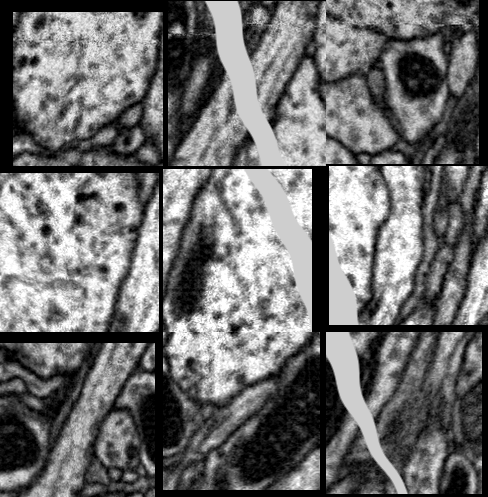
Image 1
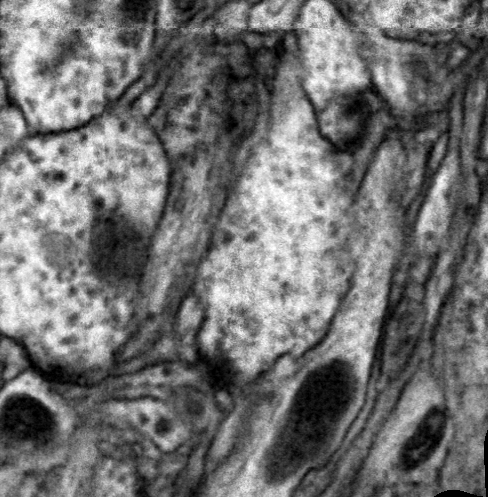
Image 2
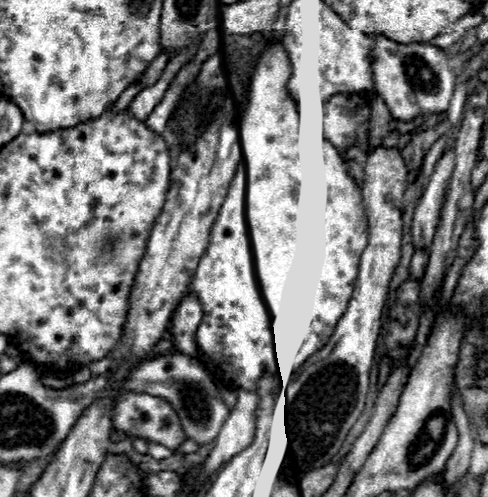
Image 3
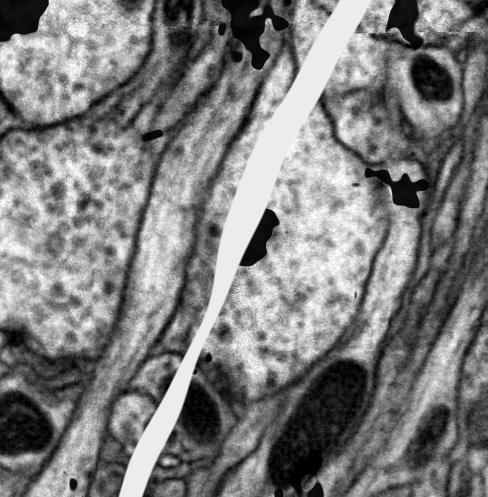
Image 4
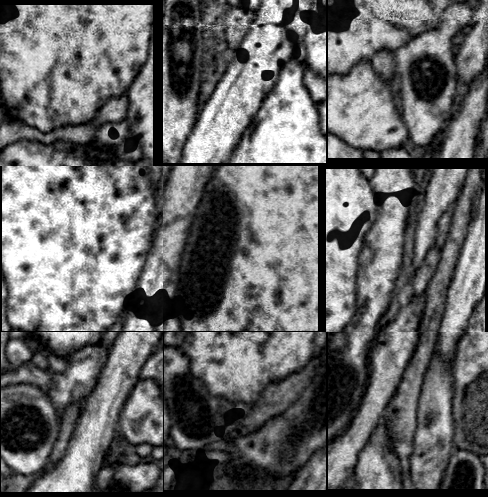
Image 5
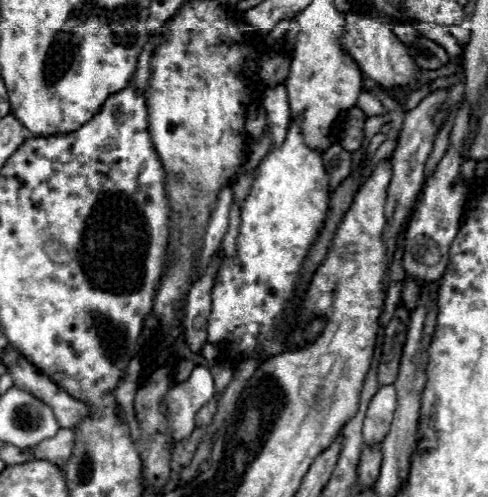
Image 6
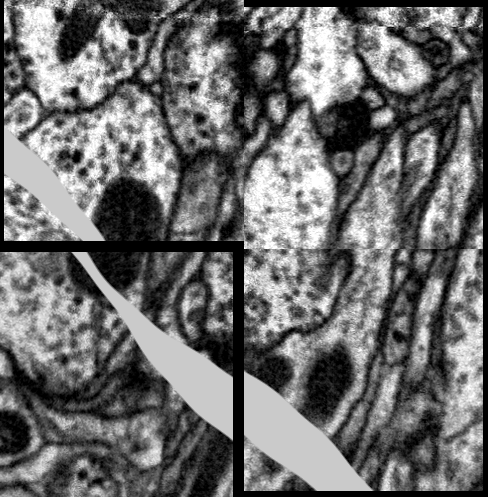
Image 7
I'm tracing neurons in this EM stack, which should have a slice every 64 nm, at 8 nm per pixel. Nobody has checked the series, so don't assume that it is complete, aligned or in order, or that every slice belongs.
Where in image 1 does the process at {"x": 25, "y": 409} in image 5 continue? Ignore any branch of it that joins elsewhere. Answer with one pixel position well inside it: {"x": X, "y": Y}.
{"x": 8, "y": 447}

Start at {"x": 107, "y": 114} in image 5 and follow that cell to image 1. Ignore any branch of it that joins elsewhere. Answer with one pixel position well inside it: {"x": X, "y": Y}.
{"x": 131, "y": 118}

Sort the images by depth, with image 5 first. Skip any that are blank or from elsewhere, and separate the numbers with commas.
5, 1, 4, 3, 2, 7, 6

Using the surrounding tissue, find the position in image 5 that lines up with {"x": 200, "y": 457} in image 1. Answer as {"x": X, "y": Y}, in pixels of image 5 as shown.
{"x": 231, "y": 447}

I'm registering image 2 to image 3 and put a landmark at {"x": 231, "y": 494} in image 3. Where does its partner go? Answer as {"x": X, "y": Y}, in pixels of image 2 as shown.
{"x": 226, "y": 496}

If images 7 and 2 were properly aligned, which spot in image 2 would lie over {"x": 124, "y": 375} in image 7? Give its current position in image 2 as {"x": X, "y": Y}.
{"x": 144, "y": 361}

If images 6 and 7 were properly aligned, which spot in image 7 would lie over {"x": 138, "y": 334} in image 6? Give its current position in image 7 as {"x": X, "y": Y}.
{"x": 121, "y": 344}

